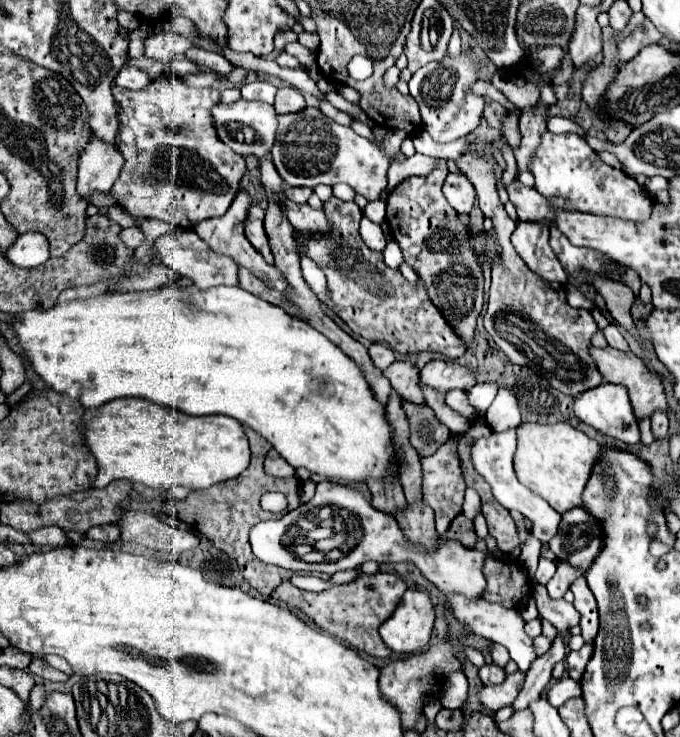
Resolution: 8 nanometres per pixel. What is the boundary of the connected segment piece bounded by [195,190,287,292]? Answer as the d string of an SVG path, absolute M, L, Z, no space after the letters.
M239 190L239 194L235 196L231 208L227 210L225 216L219 216L219 218L209 218L209 220L203 220L201 224L195 226L195 232L199 234L201 240L205 240L209 244L209 248L213 252L219 252L223 256L229 256L233 258L239 266L247 268L251 274L255 274L257 278L261 278L267 286L279 290L279 292L285 292L287 290L287 282L283 278L283 274L275 268L275 266L269 266L263 256L249 244L249 240L245 240L245 230L241 228L241 220L245 220L245 212L249 210L249 204L251 204L251 196L247 194L247 190Z

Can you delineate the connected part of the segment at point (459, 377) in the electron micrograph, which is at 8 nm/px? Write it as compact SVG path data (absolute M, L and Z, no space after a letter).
M431 360L421 370L421 382L437 392L449 392L453 388L469 390L471 386L477 384L477 378L469 368L461 364L445 362L445 360Z

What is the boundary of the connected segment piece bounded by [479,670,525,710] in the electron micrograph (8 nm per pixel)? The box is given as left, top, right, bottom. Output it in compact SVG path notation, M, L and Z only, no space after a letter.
M517 670L515 674L507 674L505 682L499 686L483 686L479 692L481 704L491 710L499 710L503 706L513 704L513 700L523 688L523 680L525 680L525 674Z

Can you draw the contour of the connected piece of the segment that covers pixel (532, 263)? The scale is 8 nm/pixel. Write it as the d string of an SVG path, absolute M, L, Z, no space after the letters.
M519 222L511 242L525 264L549 282L567 282L567 274L549 246L549 228L541 222Z

